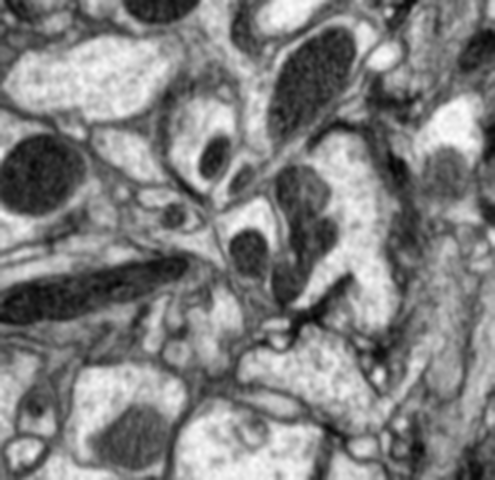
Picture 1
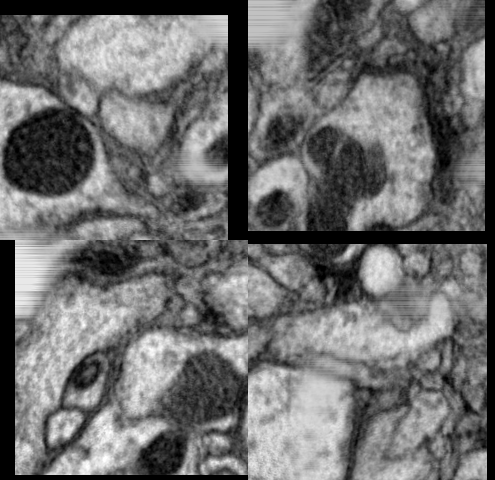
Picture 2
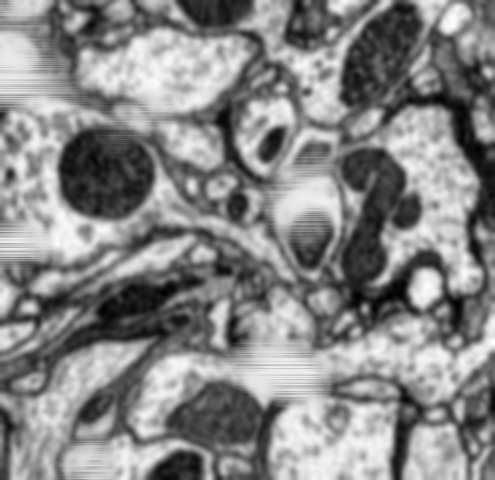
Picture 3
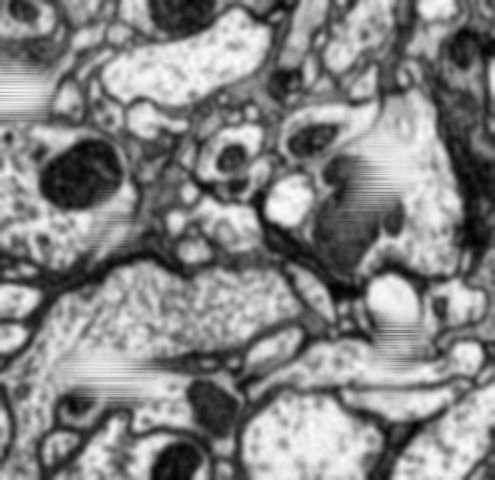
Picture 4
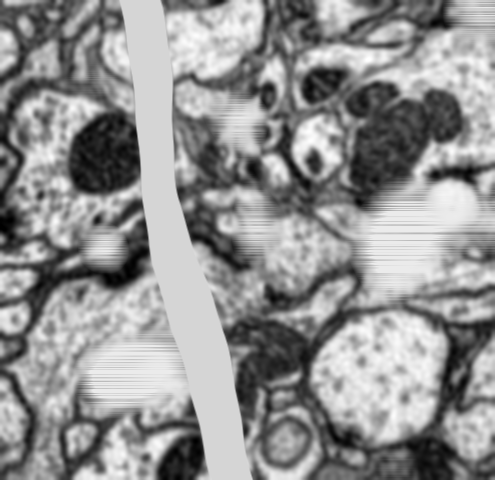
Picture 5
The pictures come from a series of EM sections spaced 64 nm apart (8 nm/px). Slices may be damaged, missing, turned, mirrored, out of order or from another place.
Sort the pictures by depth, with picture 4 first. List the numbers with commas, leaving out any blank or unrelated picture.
4, 5, 2, 3, 1

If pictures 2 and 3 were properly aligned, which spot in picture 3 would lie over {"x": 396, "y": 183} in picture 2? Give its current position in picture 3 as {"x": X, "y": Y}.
{"x": 441, "y": 210}

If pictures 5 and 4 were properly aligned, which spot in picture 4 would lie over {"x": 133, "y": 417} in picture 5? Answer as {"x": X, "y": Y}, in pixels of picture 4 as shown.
{"x": 119, "y": 426}

